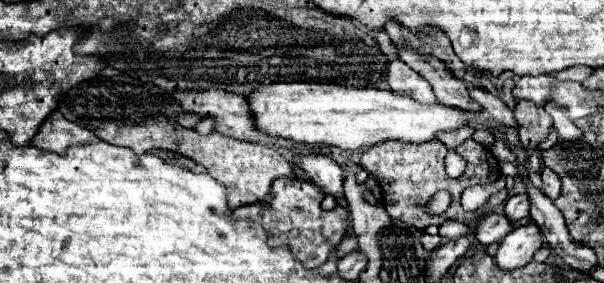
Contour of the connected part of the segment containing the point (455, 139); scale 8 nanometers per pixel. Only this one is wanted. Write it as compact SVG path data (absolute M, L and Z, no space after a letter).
M466 126L466 128L458 128L458 132L442 132L442 136L438 136L438 140L442 144L446 144L446 148L454 150L458 144L462 144L466 138L470 138L472 132L474 130L470 126Z

